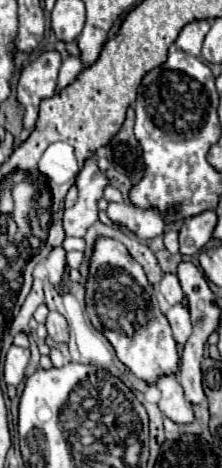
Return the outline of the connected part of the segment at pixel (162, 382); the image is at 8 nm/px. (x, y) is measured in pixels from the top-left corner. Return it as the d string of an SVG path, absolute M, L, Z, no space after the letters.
M160 377L158 385L156 385L162 393L162 399L158 403L160 411L172 419L178 425L188 425L194 421L194 411L192 411L192 403L186 401L182 385L178 383L176 377Z

